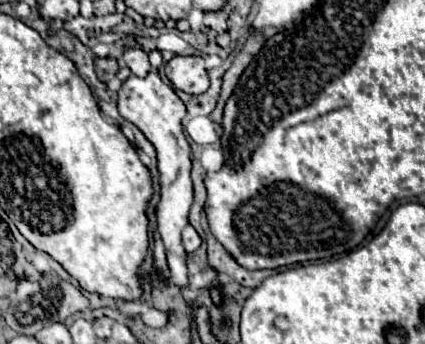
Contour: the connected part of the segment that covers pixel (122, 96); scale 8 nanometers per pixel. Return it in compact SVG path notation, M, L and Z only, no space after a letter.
M149 72L145 78L129 76L123 82L117 98L117 110L125 120L135 124L145 134L145 138L153 144L157 152L157 170L159 170L159 186L161 186L161 198L157 204L157 226L165 244L171 282L175 286L187 286L187 266L185 266L187 252L181 244L181 230L187 226L187 216L193 202L193 186L189 176L193 154L181 126L185 118L185 104L159 78L159 74Z

